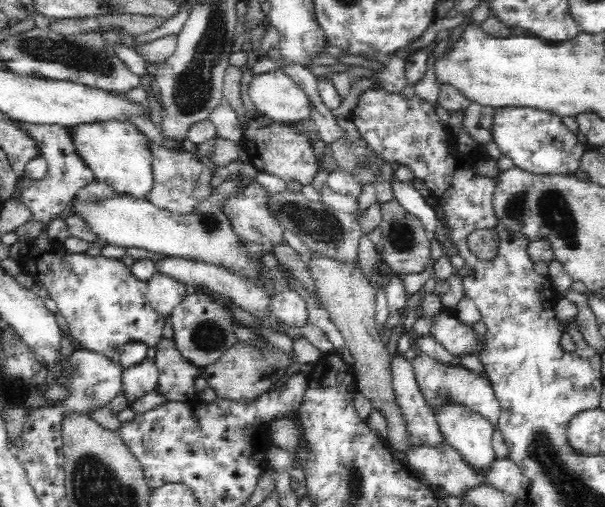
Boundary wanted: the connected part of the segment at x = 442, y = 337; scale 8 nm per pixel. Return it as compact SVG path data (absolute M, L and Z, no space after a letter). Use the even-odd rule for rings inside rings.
M443 308L439 311L439 314L431 322L430 335L433 336L437 343L440 343L452 356L461 356L465 353L475 353L481 351L484 347L487 347L487 335L485 341L481 339L477 342L475 336L473 336L473 329L470 325L465 325L459 322L455 317L455 309Z

